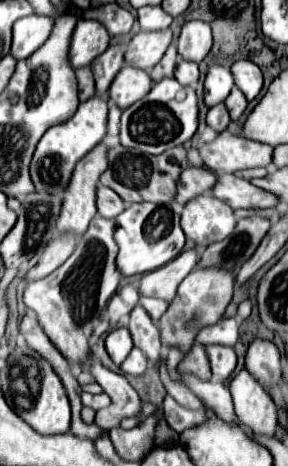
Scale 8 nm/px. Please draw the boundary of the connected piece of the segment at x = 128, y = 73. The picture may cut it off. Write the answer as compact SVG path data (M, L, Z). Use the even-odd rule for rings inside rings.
M122 67L116 79L110 85L108 97L110 103L114 103L118 109L126 109L138 99L142 99L152 87L152 79L144 71L136 71L134 67Z

